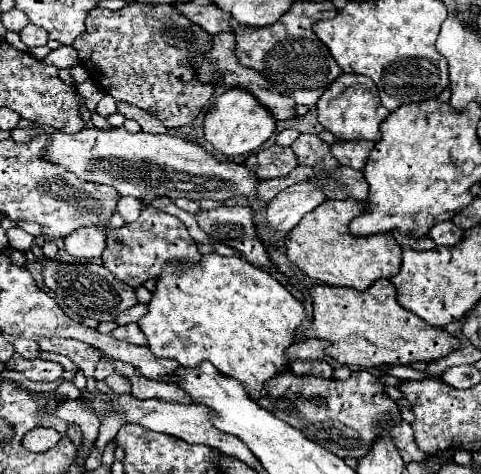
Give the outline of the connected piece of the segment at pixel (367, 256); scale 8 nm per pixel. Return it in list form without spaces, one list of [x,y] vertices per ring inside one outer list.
[[[346,199],[346,201],[324,201],[324,205],[318,205],[312,213],[306,213],[300,221],[300,225],[296,225],[296,229],[292,229],[286,235],[286,257],[290,259],[290,263],[294,263],[304,275],[318,279],[322,283],[328,285],[336,285],[336,287],[352,287],[358,291],[368,289],[376,279],[382,277],[392,277],[398,273],[400,269],[400,261],[402,261],[402,249],[396,243],[396,239],[392,237],[392,233],[382,233],[376,237],[352,237],[348,233],[348,223],[358,217],[360,213],[364,213],[366,203],[356,201],[356,199]]]

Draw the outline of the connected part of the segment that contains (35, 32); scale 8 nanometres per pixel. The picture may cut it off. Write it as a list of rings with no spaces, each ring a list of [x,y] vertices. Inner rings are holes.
[[[28,23],[28,25],[20,31],[20,39],[22,39],[22,43],[28,45],[28,47],[38,47],[38,45],[46,45],[48,35],[46,35],[44,29]]]

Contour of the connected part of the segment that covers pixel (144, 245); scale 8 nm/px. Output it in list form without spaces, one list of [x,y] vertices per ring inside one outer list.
[[[148,209],[154,219],[154,229],[148,231],[130,231],[132,225],[126,225],[126,229],[110,231],[110,237],[106,237],[106,249],[102,253],[104,267],[114,273],[116,279],[124,281],[130,287],[140,287],[148,279],[156,279],[160,275],[162,265],[168,259],[182,259],[182,261],[198,261],[200,253],[196,249],[194,239],[190,237],[188,229],[178,217],[172,217],[168,213],[162,213],[158,209]]]

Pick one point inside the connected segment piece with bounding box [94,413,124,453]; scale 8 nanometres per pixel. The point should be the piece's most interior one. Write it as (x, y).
(110, 425)

